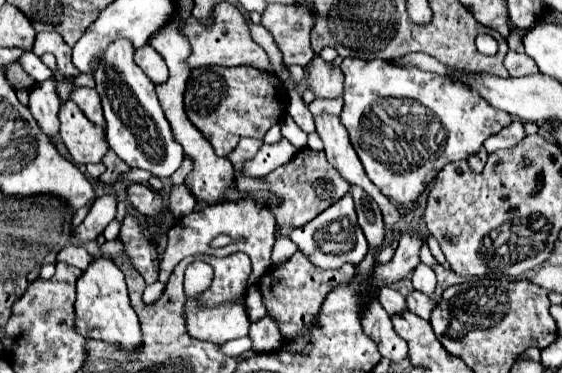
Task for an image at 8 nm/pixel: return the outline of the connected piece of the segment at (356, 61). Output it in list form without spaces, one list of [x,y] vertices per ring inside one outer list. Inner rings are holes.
[[[344,58],[340,64],[346,82],[344,82],[344,110],[340,114],[340,122],[346,126],[350,134],[350,142],[368,174],[368,178],[380,188],[380,192],[410,210],[418,196],[426,190],[426,186],[436,178],[438,170],[442,170],[448,162],[468,160],[478,154],[484,140],[498,134],[506,128],[512,118],[510,114],[502,114],[502,110],[494,110],[476,90],[466,88],[450,78],[440,78],[438,74],[428,74],[426,70],[406,66],[400,68],[390,60],[360,60],[360,58]],[[384,98],[410,98],[422,102],[430,110],[434,118],[438,118],[438,126],[442,126],[442,146],[438,146],[438,156],[430,162],[418,162],[418,166],[402,168],[400,150],[386,148],[384,134],[376,126],[378,118],[372,114],[372,104]],[[422,164],[422,166],[420,166]]]

